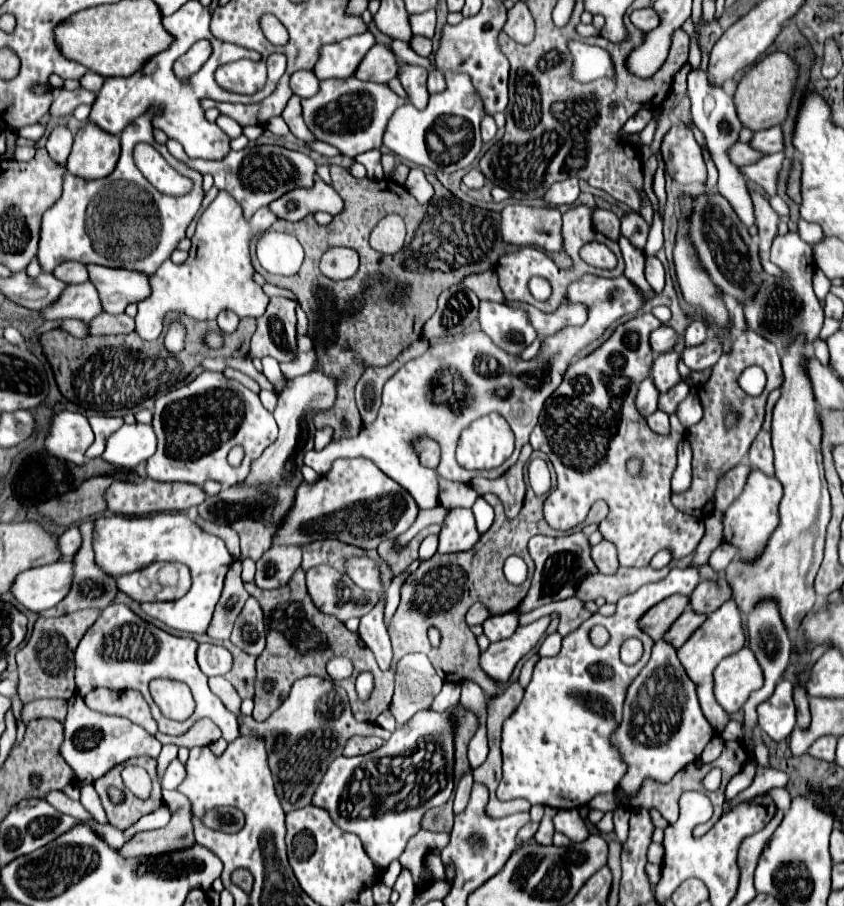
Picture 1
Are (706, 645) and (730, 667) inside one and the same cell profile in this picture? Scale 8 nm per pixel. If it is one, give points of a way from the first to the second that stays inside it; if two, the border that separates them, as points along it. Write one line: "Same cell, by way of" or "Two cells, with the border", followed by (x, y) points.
Two cells, with the border (730, 714), (723, 710), (722, 705), (715, 698), (714, 671), (722, 659), (737, 653), (740, 649), (747, 646)

